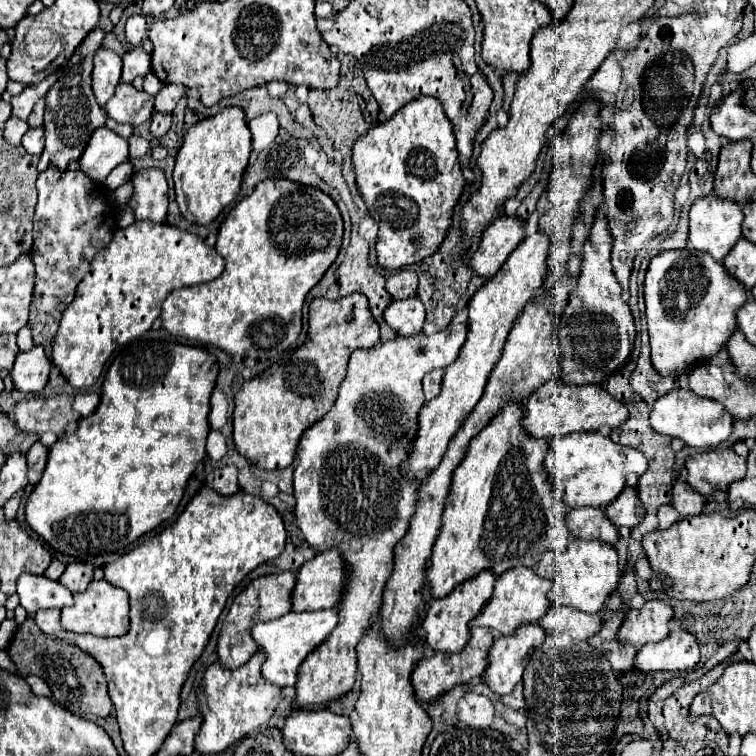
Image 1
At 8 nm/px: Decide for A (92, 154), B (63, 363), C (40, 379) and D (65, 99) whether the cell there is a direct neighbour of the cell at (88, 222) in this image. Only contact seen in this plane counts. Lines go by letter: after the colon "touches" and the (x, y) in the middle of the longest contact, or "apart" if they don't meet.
A: touches (88, 176)
B: touches (75, 291)
C: touches (43, 349)
D: touches (56, 166)

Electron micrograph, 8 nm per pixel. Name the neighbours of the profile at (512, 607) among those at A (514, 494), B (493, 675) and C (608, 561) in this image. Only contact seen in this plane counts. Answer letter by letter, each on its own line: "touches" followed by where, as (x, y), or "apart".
A: touches (515, 566)
B: touches (517, 631)
C: touches (541, 575)

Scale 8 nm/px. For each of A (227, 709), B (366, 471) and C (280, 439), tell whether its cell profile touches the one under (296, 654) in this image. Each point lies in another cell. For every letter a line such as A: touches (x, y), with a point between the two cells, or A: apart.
A: touches (260, 671)
B: touches (317, 645)
C: apart

